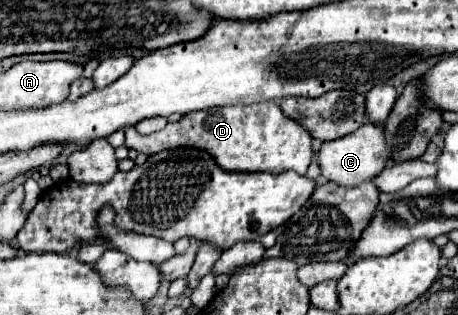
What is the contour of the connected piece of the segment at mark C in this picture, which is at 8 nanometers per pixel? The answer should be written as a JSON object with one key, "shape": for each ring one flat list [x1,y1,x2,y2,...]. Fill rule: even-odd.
{"shape":[[372,122,362,124,358,130,346,134,344,138,324,142,320,146,320,154,318,154,318,164,322,168,322,176,332,182,338,182,342,186,358,186,366,180,376,178,388,166,388,162,390,162,390,156,388,156,384,126,372,124]]}

